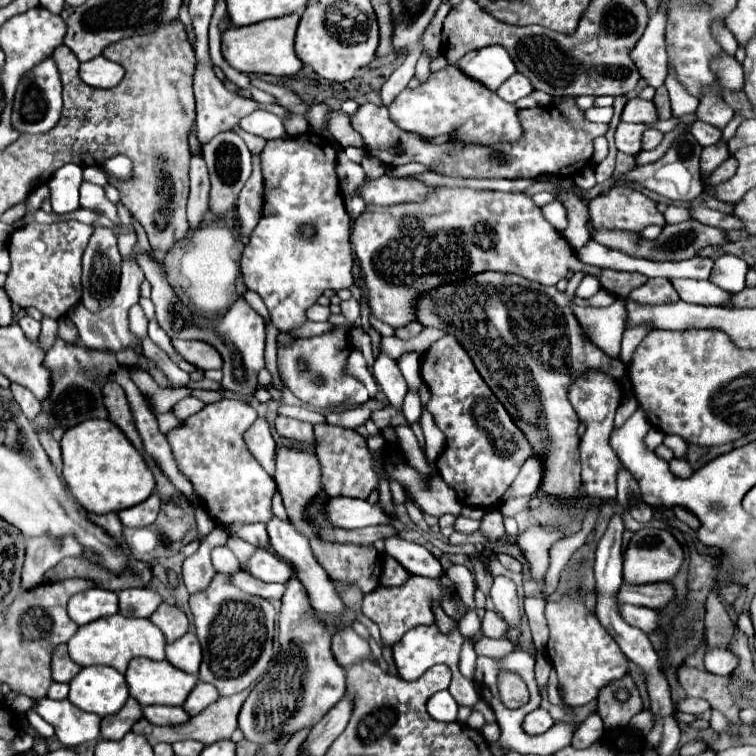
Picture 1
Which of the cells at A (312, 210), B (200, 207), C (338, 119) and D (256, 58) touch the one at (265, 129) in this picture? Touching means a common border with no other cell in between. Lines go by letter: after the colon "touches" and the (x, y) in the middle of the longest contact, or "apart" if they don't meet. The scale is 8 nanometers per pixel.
A: touches (276, 138)
B: apart
C: apart
D: apart

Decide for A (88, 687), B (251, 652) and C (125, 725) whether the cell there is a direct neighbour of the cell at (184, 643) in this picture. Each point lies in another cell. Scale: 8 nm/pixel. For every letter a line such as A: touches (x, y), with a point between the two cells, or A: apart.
A: apart
B: touches (201, 651)
C: apart

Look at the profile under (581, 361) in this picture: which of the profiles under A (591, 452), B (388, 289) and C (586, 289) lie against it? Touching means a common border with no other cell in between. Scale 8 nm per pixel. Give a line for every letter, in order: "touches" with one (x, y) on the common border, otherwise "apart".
A: touches (580, 377)
B: touches (475, 274)
C: touches (578, 284)

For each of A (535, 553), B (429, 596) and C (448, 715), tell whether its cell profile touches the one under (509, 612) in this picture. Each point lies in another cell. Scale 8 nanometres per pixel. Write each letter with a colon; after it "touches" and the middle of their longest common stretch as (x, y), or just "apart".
A: apart
B: apart
C: apart

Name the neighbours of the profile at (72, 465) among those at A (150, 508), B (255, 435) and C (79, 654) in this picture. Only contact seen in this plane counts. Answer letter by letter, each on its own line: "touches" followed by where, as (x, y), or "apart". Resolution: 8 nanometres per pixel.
A: touches (136, 503)
B: apart
C: apart

